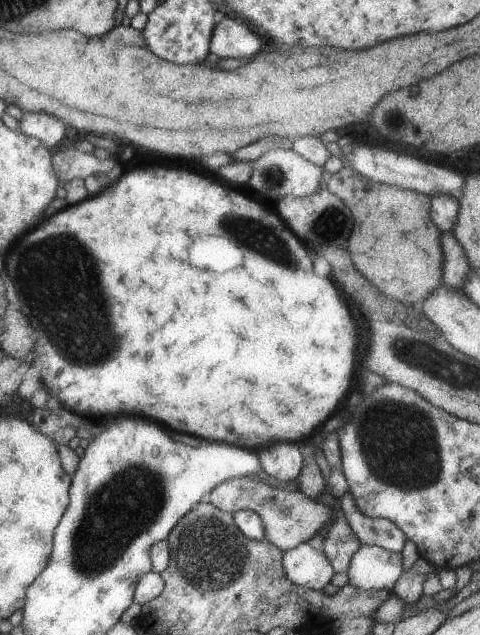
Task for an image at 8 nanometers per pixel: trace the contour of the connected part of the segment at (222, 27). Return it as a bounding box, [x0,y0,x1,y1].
[209,16,267,58]

